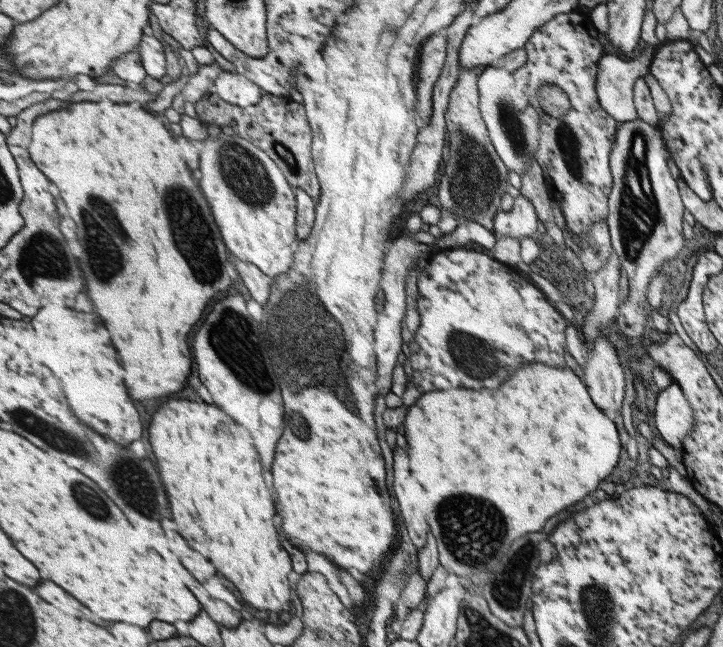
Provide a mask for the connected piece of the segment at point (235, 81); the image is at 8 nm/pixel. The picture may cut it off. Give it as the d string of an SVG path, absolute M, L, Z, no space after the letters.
M224 71L216 81L216 90L224 100L239 107L249 107L261 101L263 90L248 77L236 71Z

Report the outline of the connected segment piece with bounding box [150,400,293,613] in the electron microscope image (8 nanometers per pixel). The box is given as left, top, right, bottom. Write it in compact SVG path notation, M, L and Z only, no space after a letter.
M172 400L156 416L150 426L154 450L158 454L160 470L170 492L174 520L180 524L182 536L186 534L188 542L208 554L218 570L234 582L238 590L237 598L246 600L257 610L277 612L293 610L290 604L290 582L288 574L292 572L290 554L280 546L278 532L274 528L274 500L268 492L268 486L262 476L262 466L258 452L252 444L252 436L244 432L234 420L216 404L192 402L192 400Z

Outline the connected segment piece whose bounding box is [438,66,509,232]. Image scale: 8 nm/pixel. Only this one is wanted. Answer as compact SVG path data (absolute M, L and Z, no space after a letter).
M460 66L456 84L451 90L445 112L450 156L440 178L438 198L442 209L451 212L458 221L473 220L493 232L493 219L501 210L502 197L507 194L509 170L492 144L480 110L477 82L484 68L486 66L467 70Z

